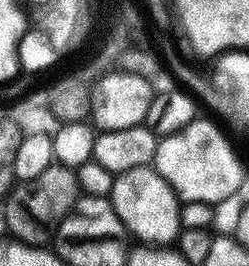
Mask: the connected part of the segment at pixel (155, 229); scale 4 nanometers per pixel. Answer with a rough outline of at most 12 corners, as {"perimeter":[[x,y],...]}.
{"perimeter":[[153,166],[117,173],[108,199],[127,233],[170,246],[180,201]]}

